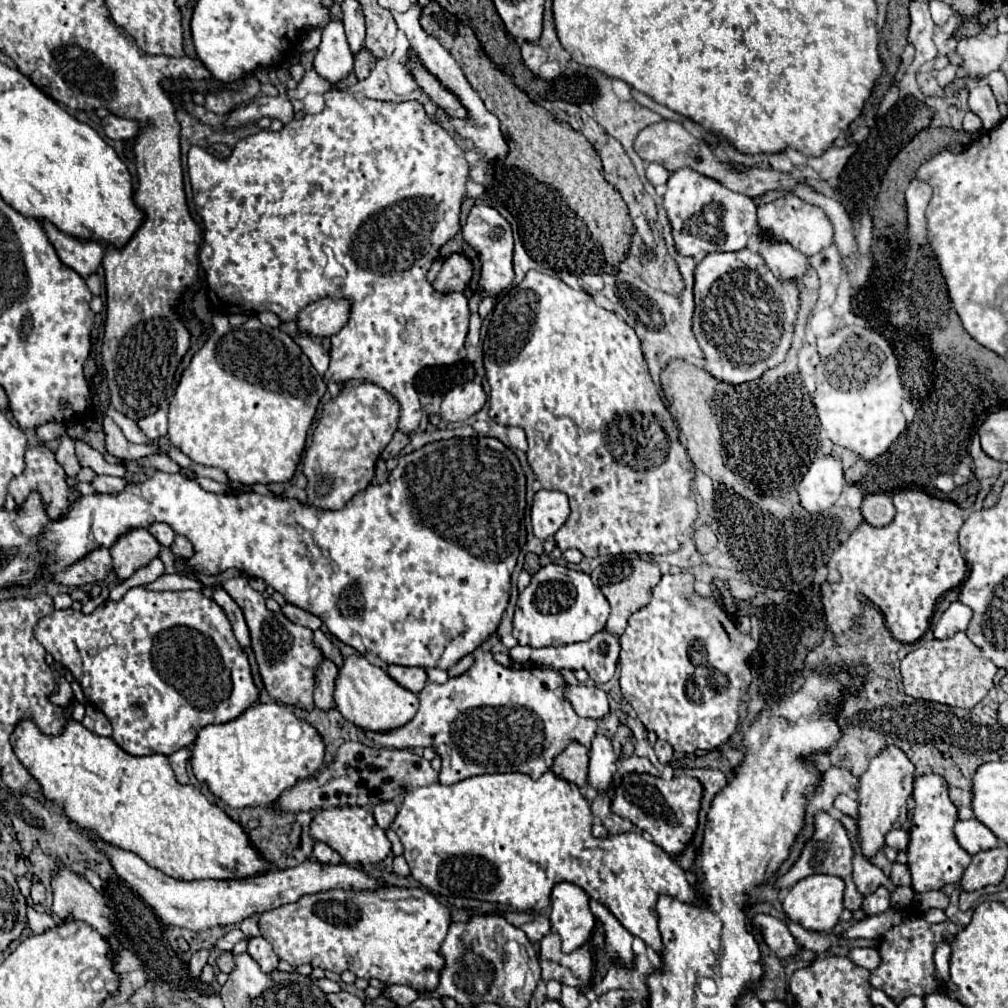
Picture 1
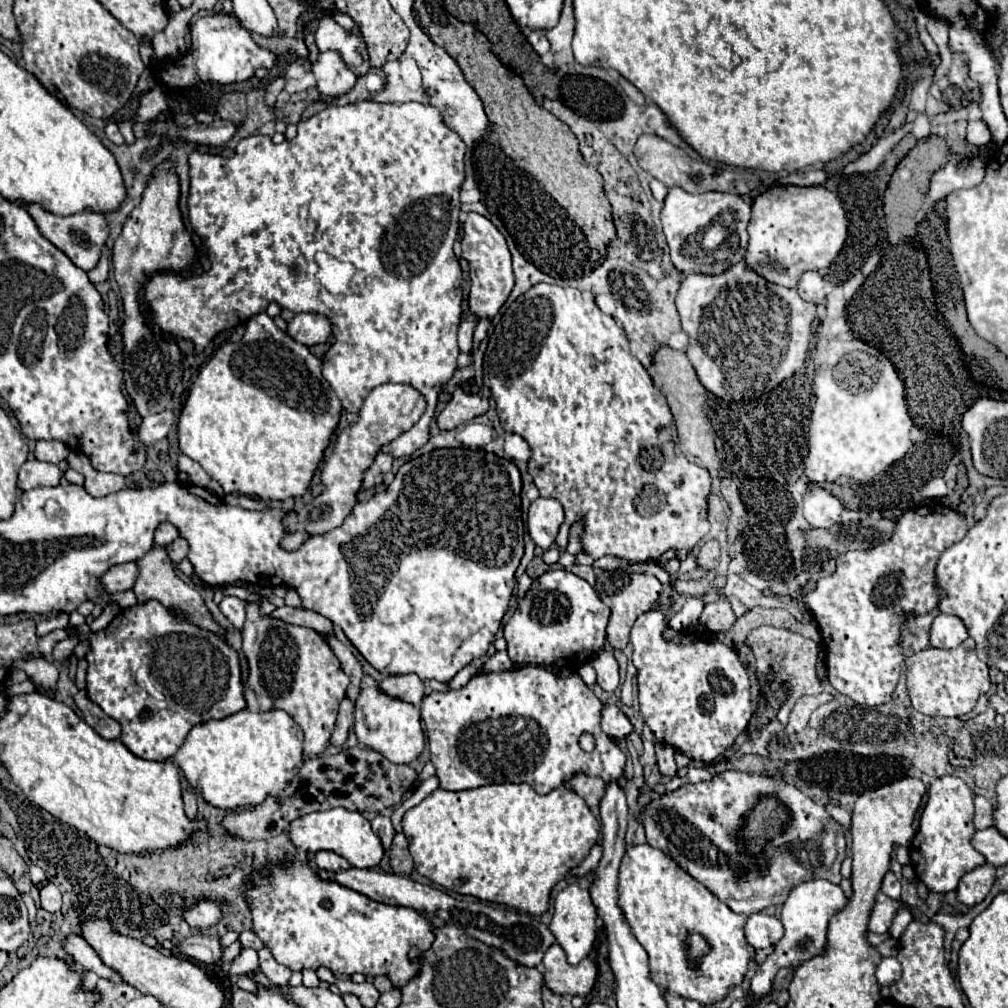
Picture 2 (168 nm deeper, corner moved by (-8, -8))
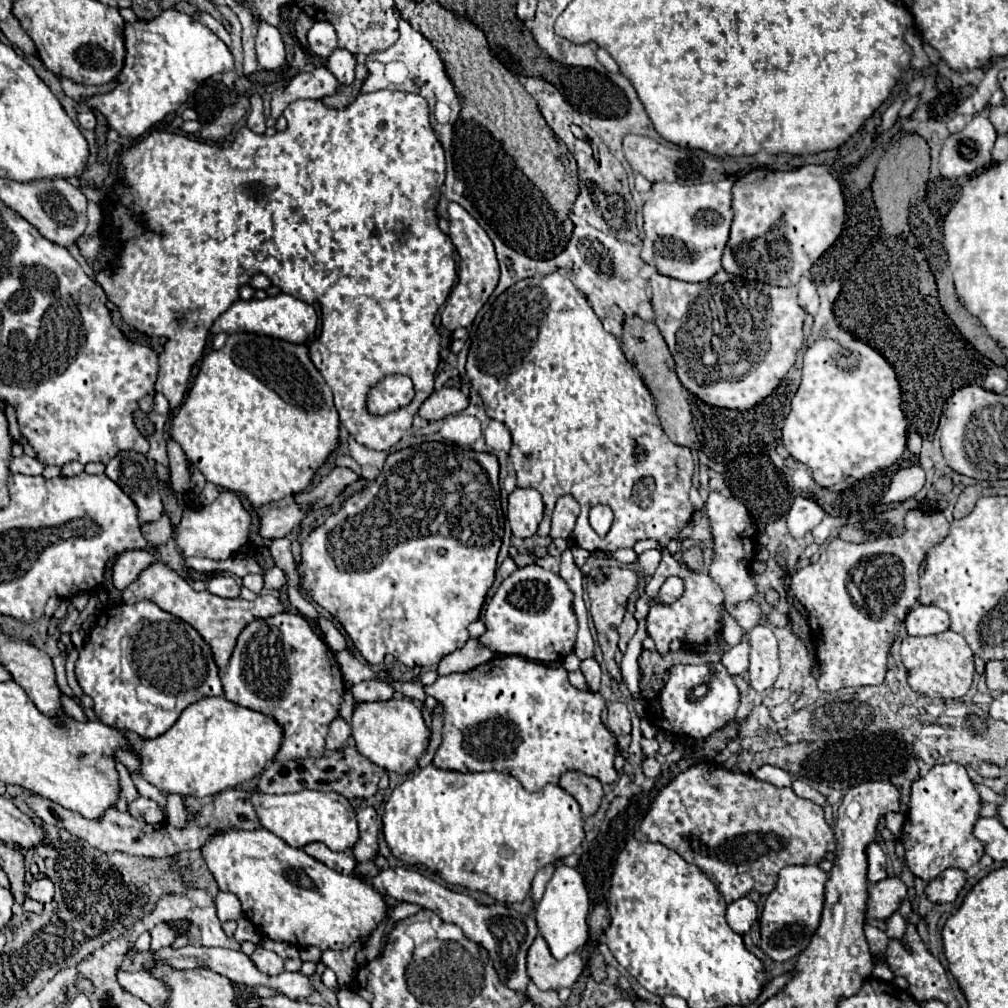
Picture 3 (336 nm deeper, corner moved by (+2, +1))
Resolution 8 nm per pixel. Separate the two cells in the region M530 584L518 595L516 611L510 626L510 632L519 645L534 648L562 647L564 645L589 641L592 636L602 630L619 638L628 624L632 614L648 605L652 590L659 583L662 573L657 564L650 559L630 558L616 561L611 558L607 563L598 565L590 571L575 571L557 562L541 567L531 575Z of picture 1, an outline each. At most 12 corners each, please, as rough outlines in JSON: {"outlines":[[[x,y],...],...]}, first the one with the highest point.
{"outlines":[[[630,558],[588,571],[611,607],[605,631],[619,638],[648,605],[662,573]],[[588,571],[531,575],[510,632],[562,647],[605,630],[611,607]]]}

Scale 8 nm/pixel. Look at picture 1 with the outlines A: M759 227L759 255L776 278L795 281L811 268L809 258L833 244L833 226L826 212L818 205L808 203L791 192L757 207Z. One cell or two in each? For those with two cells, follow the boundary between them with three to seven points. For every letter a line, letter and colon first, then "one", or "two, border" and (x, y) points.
A: two, border (759, 235), (775, 241), (783, 240), (809, 257)

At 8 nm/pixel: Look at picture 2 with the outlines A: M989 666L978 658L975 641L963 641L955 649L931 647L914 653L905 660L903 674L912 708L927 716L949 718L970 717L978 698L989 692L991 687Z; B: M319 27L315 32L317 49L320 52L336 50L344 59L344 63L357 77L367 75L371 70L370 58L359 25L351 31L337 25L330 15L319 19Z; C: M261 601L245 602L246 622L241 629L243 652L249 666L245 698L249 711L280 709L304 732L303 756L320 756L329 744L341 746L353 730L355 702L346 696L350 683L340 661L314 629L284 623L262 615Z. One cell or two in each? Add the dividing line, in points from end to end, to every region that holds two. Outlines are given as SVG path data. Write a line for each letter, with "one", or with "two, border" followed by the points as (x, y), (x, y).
A: one
B: one
C: two, border (345, 697), (339, 703), (336, 710), (336, 718), (332, 726), (329, 743)

